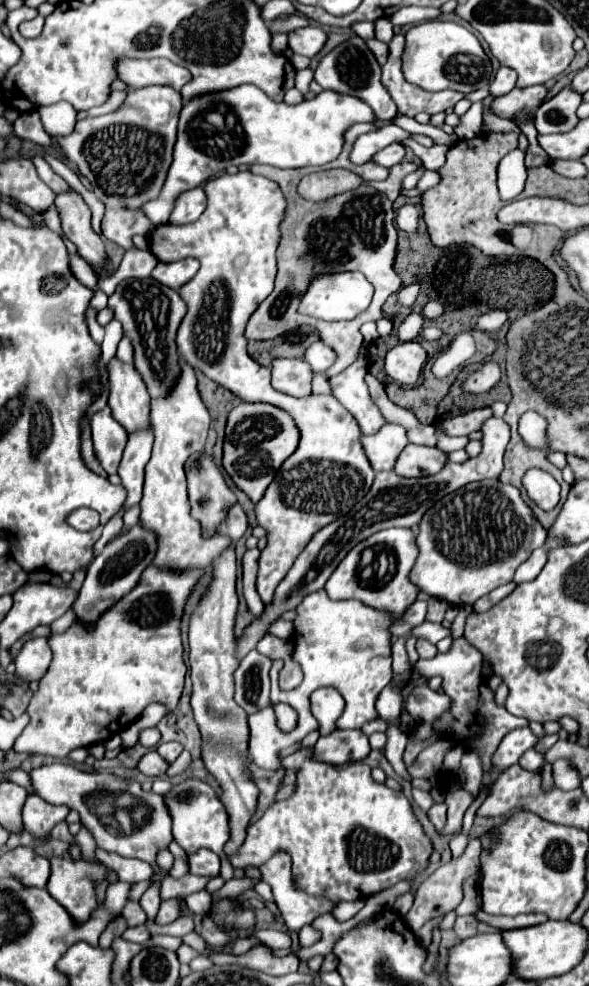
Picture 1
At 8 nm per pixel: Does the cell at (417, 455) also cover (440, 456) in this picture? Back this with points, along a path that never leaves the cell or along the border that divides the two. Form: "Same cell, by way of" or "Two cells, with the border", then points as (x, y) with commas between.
Same cell, by way of (429, 454)

